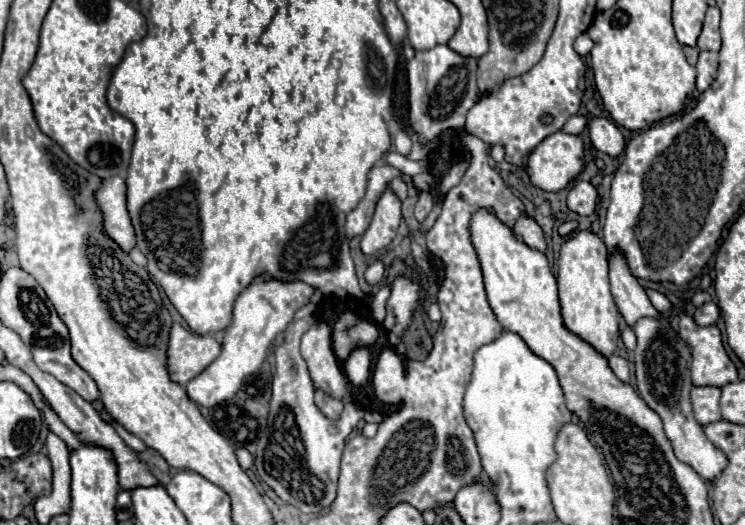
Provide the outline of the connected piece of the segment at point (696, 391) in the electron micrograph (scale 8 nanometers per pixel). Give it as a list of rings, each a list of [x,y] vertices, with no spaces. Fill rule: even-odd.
[[[694,386],[690,392],[692,398],[692,410],[698,424],[710,424],[720,420],[720,388],[716,386]]]

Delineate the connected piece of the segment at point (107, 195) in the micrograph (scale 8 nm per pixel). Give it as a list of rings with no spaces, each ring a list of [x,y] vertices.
[[[110,176],[102,180],[96,190],[96,204],[102,212],[104,232],[114,240],[124,252],[136,246],[136,234],[126,208],[126,184],[122,176]]]

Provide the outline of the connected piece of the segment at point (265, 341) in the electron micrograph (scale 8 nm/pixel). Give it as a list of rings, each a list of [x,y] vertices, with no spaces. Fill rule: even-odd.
[[[268,272],[256,276],[252,284],[244,288],[244,292],[240,292],[240,296],[234,302],[232,322],[224,330],[220,356],[204,372],[200,372],[194,380],[186,384],[186,392],[190,400],[208,408],[224,400],[230,400],[238,392],[242,380],[260,368],[260,364],[266,358],[266,350],[270,348],[270,342],[292,322],[294,312],[308,302],[310,294],[312,294],[312,286],[300,280],[292,280],[292,282],[276,280],[268,276]]]

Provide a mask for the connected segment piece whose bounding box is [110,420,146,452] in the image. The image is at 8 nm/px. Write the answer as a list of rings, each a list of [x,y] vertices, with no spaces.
[[[110,420],[110,424],[112,424],[112,428],[118,432],[118,436],[120,436],[120,438],[122,438],[122,440],[132,448],[132,450],[138,450],[138,452],[140,452],[140,450],[144,450],[144,448],[146,448],[146,444],[144,444],[140,438],[136,438],[136,436],[134,436],[134,434],[130,434],[128,430],[124,430],[118,422]]]

